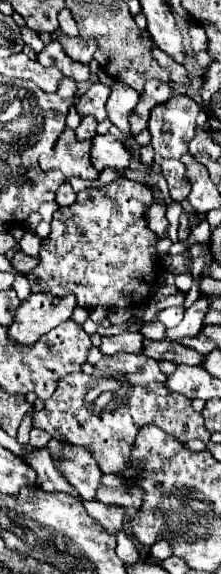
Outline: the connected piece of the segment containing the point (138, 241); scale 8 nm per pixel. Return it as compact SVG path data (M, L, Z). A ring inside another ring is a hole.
M119 178L119 180L113 180L111 184L107 186L101 186L101 188L87 188L87 190L81 190L77 194L77 202L73 206L65 206L65 208L59 208L55 214L53 214L53 220L51 220L51 234L47 240L43 240L43 248L41 248L41 254L39 254L39 264L35 270L31 270L27 274L29 278L29 284L31 284L31 292L45 292L45 294L51 294L53 296L53 304L57 304L63 296L67 294L75 294L77 296L77 304L83 306L83 308L95 308L95 306L103 306L103 308L135 308L135 306L141 306L147 302L147 298L151 296L151 290L157 286L155 278L163 272L163 264L161 264L161 256L157 254L155 250L155 244L157 244L157 234L149 228L149 222L147 222L147 210L149 206L153 204L153 192L139 184L139 182L131 182L131 180L125 180L125 178Z

